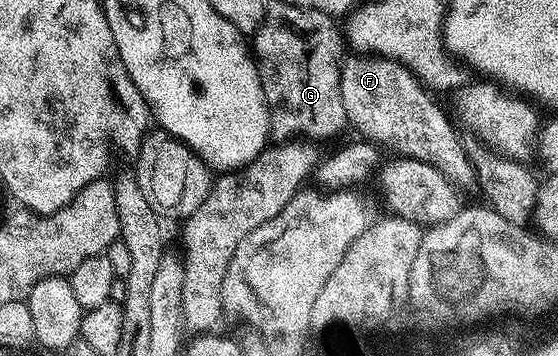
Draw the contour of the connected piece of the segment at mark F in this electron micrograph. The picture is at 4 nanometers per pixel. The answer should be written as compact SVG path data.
M349 54L340 61L341 93L346 121L362 132L366 141L398 148L405 158L416 158L435 166L450 178L470 175L471 160L457 137L445 112L429 97L424 83L400 60L388 60L376 54Z

